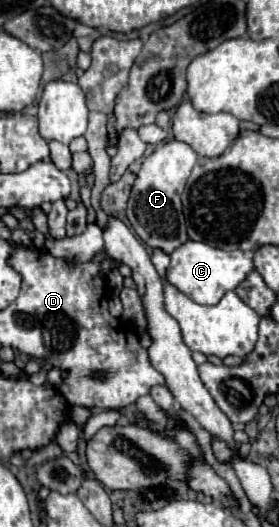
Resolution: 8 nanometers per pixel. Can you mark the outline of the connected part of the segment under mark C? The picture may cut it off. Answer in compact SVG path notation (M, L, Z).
M198 241L184 243L170 255L170 259L172 263L166 271L166 279L200 305L216 305L224 293L234 291L248 277L248 273L254 271L254 261L244 251L222 251Z

